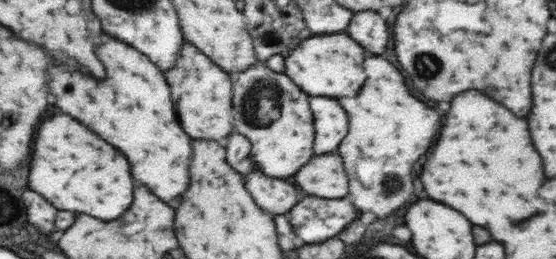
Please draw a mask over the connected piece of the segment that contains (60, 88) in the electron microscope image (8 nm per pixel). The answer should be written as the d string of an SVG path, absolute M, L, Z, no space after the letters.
M107 34L101 38L97 56L101 56L107 66L109 80L99 82L83 74L75 64L53 64L51 92L59 98L57 106L65 114L89 124L89 128L99 136L105 136L109 144L117 144L117 148L129 156L135 172L133 176L153 188L161 200L177 208L179 198L191 186L187 160L193 158L193 140L181 128L177 102L173 100L173 88L169 86L167 74L141 50L135 50Z

